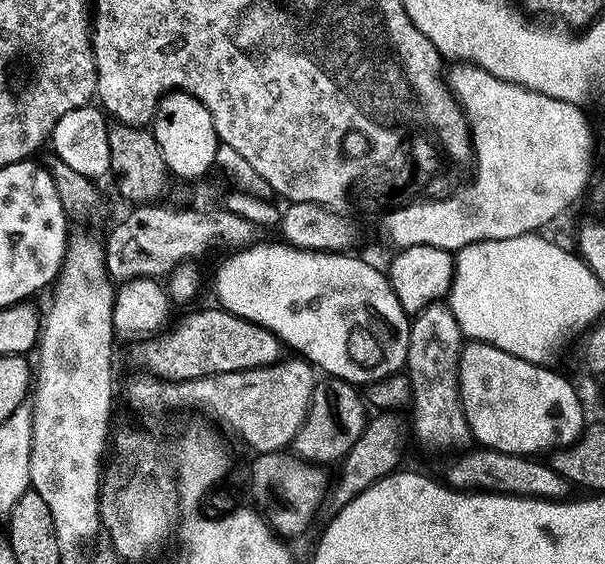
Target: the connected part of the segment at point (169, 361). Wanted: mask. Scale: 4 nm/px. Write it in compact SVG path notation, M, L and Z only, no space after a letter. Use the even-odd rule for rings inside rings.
M218 306L206 308L203 312L194 312L191 316L184 317L178 325L176 324L158 338L163 340L138 342L131 347L135 348L130 352L130 360L136 367L142 368L138 370L175 368L178 372L186 372L182 374L198 373L203 376L215 376L221 372L264 368L269 364L277 364L284 356L284 345L276 333L223 311Z

